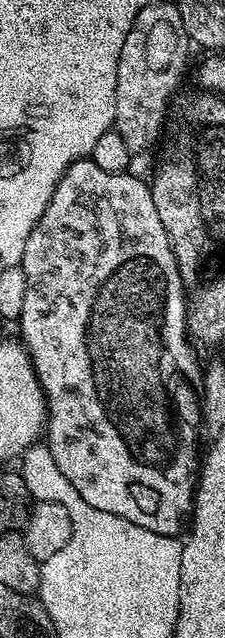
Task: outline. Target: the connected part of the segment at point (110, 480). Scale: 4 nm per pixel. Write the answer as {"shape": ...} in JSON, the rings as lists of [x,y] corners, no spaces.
{"shape":[[[90,159],[78,160],[69,168],[63,176],[58,180],[56,190],[52,194],[52,198],[48,202],[48,206],[44,210],[44,214],[36,222],[36,226],[32,230],[32,234],[28,234],[28,238],[21,241],[22,260],[20,267],[24,270],[24,282],[27,283],[27,289],[24,290],[24,310],[20,317],[20,325],[22,324],[22,336],[20,335],[21,343],[24,345],[27,352],[30,353],[30,360],[34,364],[34,373],[38,375],[38,384],[42,387],[42,395],[46,397],[46,422],[44,425],[44,443],[50,449],[52,458],[56,458],[56,466],[60,470],[60,474],[64,474],[64,478],[68,478],[68,482],[72,482],[72,486],[76,486],[76,494],[80,494],[80,498],[84,498],[84,502],[88,502],[88,506],[96,506],[96,510],[104,510],[108,514],[116,514],[120,518],[124,518],[128,522],[132,522],[136,526],[140,526],[144,530],[152,530],[152,534],[157,536],[172,536],[177,537],[179,533],[187,527],[188,517],[191,515],[194,507],[194,494],[196,491],[196,456],[194,460],[194,447],[198,444],[198,436],[200,437],[200,425],[202,424],[202,406],[200,403],[199,393],[190,385],[190,376],[199,375],[200,365],[194,361],[192,353],[186,349],[186,340],[188,341],[188,329],[186,326],[186,293],[182,282],[182,275],[178,272],[178,259],[174,256],[174,245],[170,242],[170,237],[166,234],[166,228],[160,222],[160,218],[156,214],[156,202],[150,193],[150,184],[147,181],[137,180],[136,177],[130,176],[126,172],[108,172],[100,170],[100,166],[96,166]]]}

